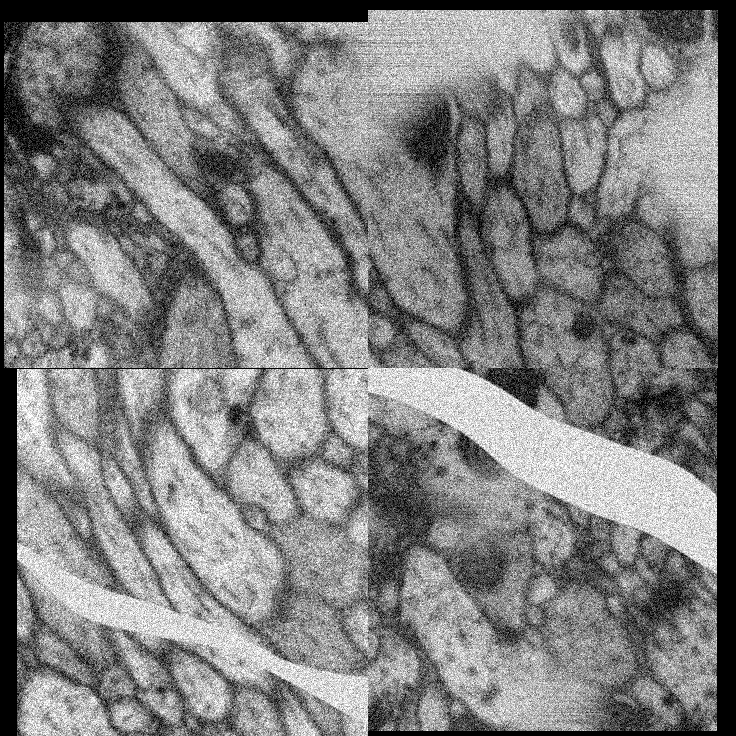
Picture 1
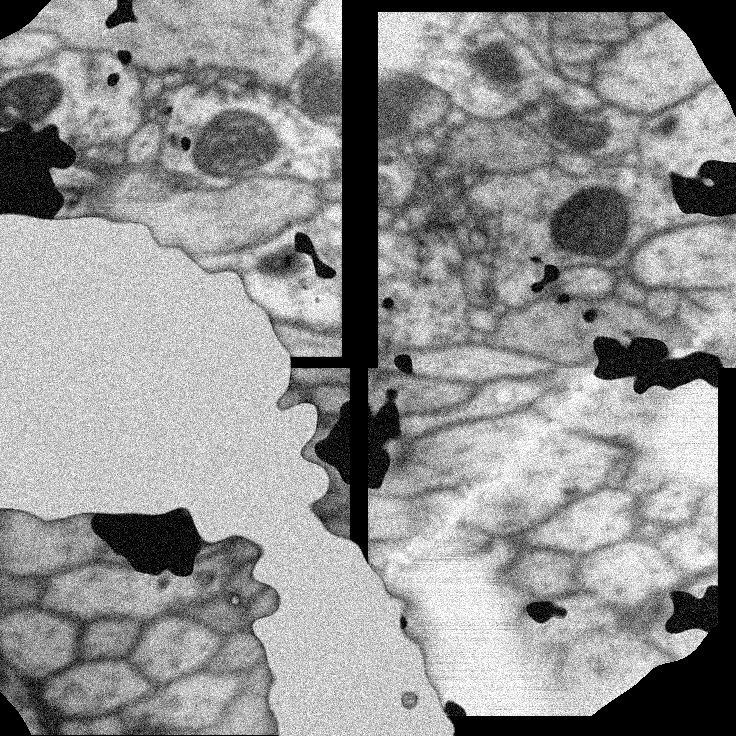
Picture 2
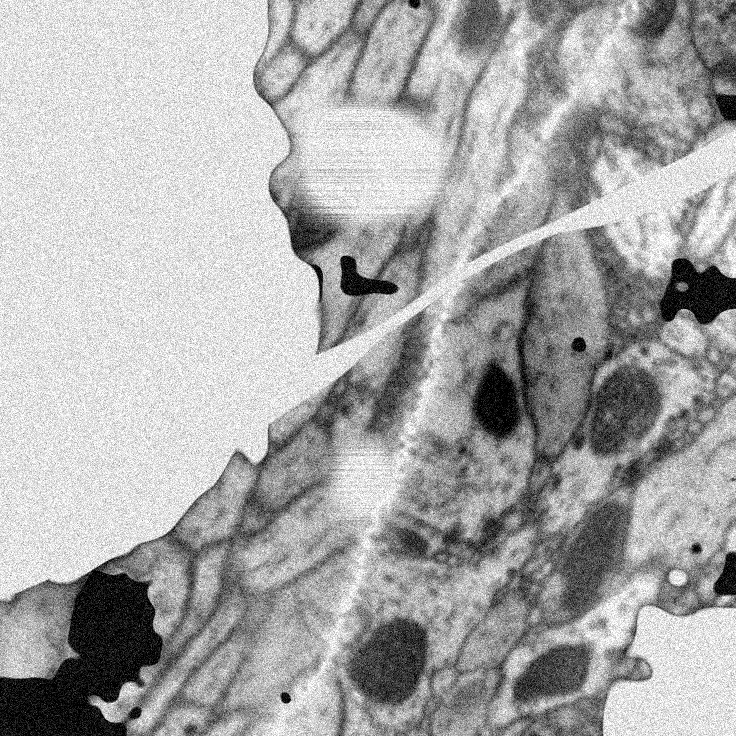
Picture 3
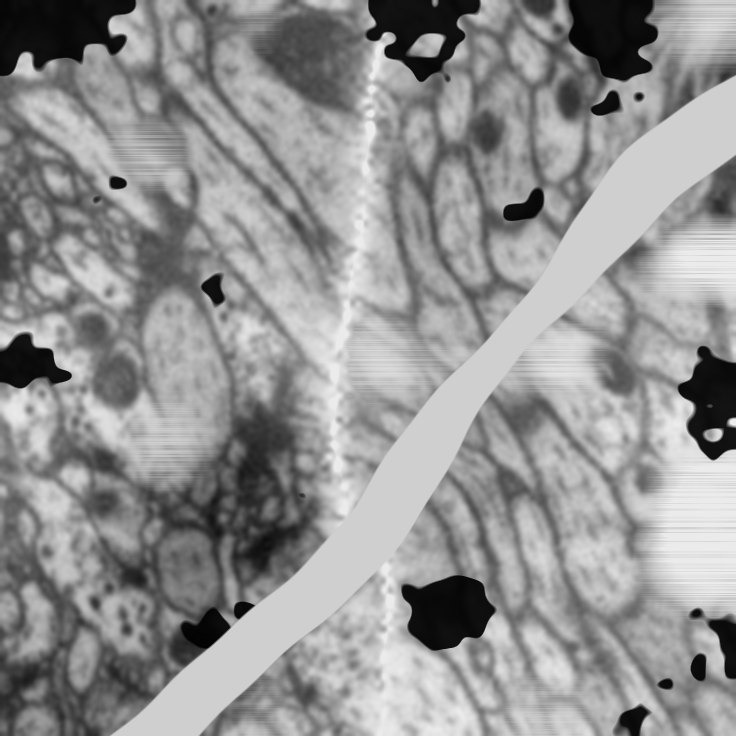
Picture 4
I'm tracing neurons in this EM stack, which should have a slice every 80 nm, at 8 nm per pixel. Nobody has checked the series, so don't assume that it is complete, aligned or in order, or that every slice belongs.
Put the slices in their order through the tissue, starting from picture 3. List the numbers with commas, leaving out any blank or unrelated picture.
3, 2, 1, 4

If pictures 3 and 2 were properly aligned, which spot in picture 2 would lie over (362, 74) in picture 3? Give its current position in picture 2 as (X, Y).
(98, 556)

